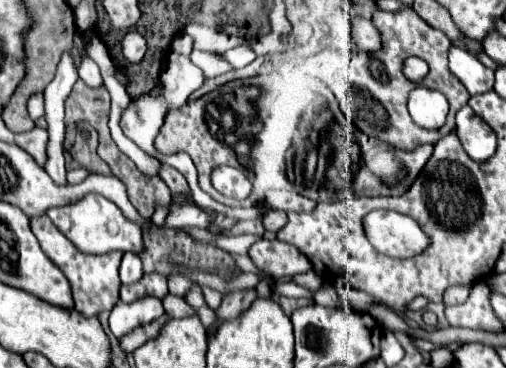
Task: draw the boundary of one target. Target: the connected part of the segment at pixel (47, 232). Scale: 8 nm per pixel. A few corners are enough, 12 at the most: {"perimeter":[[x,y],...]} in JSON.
{"perimeter":[[47,215],[30,218],[86,316],[119,301],[122,252],[80,252]]}

